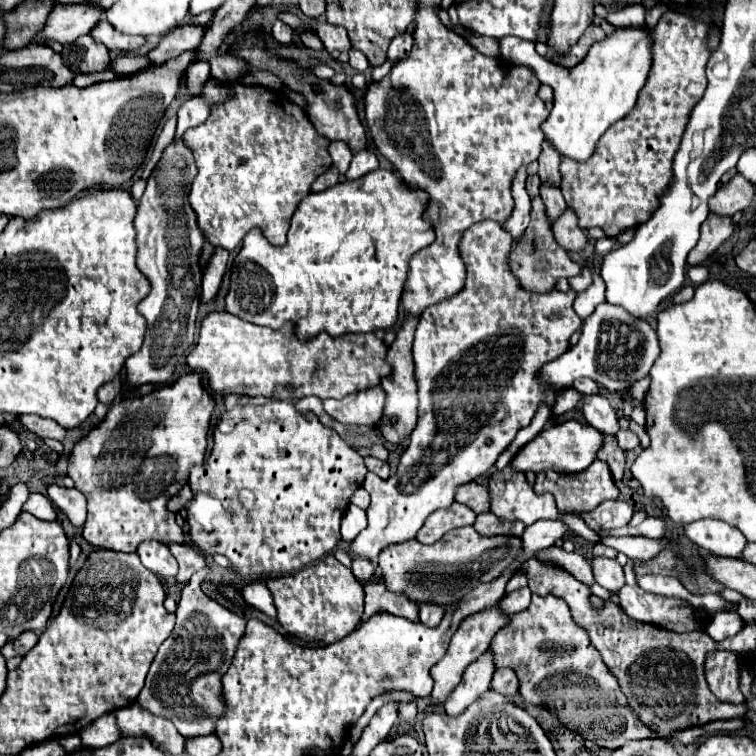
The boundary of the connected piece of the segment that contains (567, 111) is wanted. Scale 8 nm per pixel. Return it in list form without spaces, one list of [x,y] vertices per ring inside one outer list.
[[[617,28],[615,34],[607,36],[603,42],[591,46],[587,58],[575,68],[563,68],[545,56],[535,52],[535,44],[523,38],[501,38],[499,50],[505,62],[511,66],[525,66],[535,72],[541,84],[549,84],[555,90],[555,100],[549,118],[543,122],[541,130],[545,140],[565,158],[575,162],[587,162],[599,138],[609,126],[621,120],[637,100],[639,90],[647,80],[651,66],[651,40],[643,28]]]

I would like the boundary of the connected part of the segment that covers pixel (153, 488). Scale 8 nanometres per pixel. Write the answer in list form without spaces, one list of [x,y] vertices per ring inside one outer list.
[[[185,374],[171,386],[163,386],[157,392],[137,400],[133,398],[129,412],[137,414],[127,414],[125,410],[125,416],[119,416],[121,408],[115,404],[107,412],[105,420],[75,444],[69,460],[69,478],[87,498],[89,514],[83,526],[83,538],[87,542],[115,552],[135,552],[137,546],[145,540],[157,540],[161,544],[183,544],[183,530],[177,526],[175,514],[167,510],[167,500],[181,490],[181,484],[187,482],[191,466],[203,464],[213,408],[215,402],[203,390],[199,374]]]

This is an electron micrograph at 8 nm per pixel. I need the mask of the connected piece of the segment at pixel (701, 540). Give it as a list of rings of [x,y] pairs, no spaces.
[[[697,520],[685,526],[685,536],[715,556],[737,558],[747,538],[723,520]]]

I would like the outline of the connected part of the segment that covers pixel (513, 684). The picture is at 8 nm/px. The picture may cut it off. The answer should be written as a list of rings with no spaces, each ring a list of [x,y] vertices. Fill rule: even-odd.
[[[497,670],[491,680],[491,690],[499,692],[501,696],[513,698],[519,690],[519,680],[515,678],[513,670]]]

